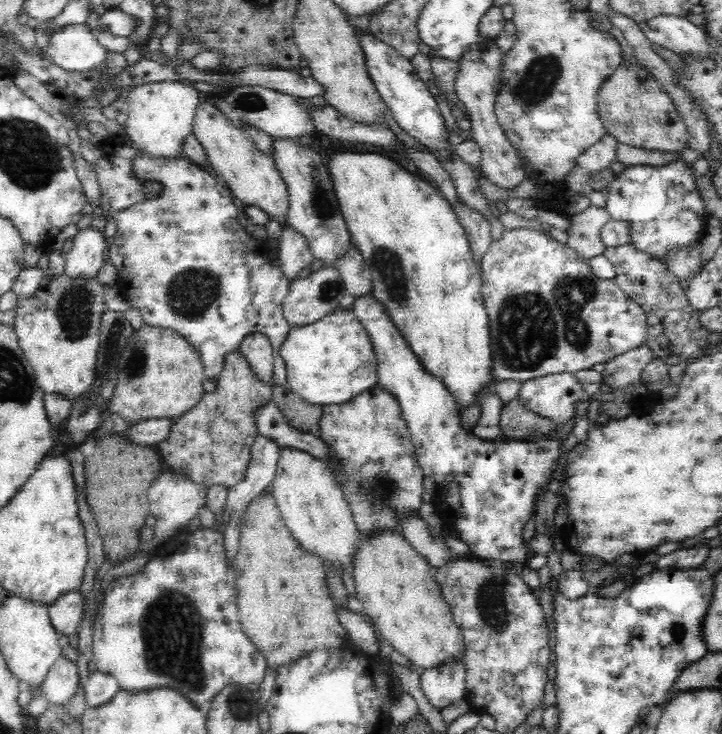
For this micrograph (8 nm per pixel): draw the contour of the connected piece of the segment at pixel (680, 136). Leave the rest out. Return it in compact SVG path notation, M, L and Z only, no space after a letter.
M624 61L619 70L608 80L597 96L598 108L600 111L600 118L606 131L614 134L618 138L618 142L645 148L646 150L660 150L660 151L680 151L688 148L688 133L686 125L682 121L680 113L676 110L672 99L668 96L666 91L663 91L660 85L655 82L647 72L634 62L626 63Z

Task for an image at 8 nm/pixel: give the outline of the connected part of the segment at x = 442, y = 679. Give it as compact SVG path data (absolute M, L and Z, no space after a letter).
M446 664L442 668L420 671L420 688L426 700L442 710L464 698L467 691L463 664Z

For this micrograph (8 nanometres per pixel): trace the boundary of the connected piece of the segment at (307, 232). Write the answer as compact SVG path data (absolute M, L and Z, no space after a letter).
M292 140L276 141L276 159L284 181L290 193L290 212L288 212L288 226L305 238L308 250L316 260L322 260L325 267L336 269L340 258L344 258L352 244L350 229L339 209L339 202L335 197L333 186L328 176L322 158L308 150L308 146L297 144Z

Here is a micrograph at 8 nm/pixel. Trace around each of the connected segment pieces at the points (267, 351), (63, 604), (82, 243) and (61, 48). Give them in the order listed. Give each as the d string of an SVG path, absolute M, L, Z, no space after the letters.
M261 335L248 336L243 341L240 353L248 363L254 378L266 386L274 385L274 350L268 339Z
M78 591L60 596L49 607L49 619L58 638L72 638L77 633L81 619L82 599Z
M92 227L78 232L73 238L71 249L64 255L66 279L82 283L97 279L105 262L102 259L102 253L108 249L107 241L102 232Z
M87 25L66 26L52 34L49 38L48 48L45 57L52 61L58 68L64 69L64 72L74 72L83 74L86 72L98 71L107 58L108 51L96 40L96 35L92 33Z

